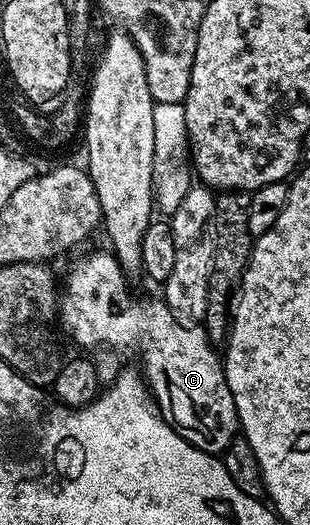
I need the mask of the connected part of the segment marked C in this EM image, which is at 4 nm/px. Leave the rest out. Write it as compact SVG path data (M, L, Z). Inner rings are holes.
M111 251L96 252L93 256L78 261L73 266L68 281L65 284L63 281L62 291L58 296L58 320L63 331L68 331L76 344L104 344L100 346L107 346L112 350L140 348L140 356L144 359L143 379L165 420L171 423L172 429L183 440L202 450L213 454L224 453L232 441L237 439L238 421L234 398L224 377L221 353L199 323L188 323L179 319L168 309L163 299L139 300L134 293L128 292L128 280L129 277Z

